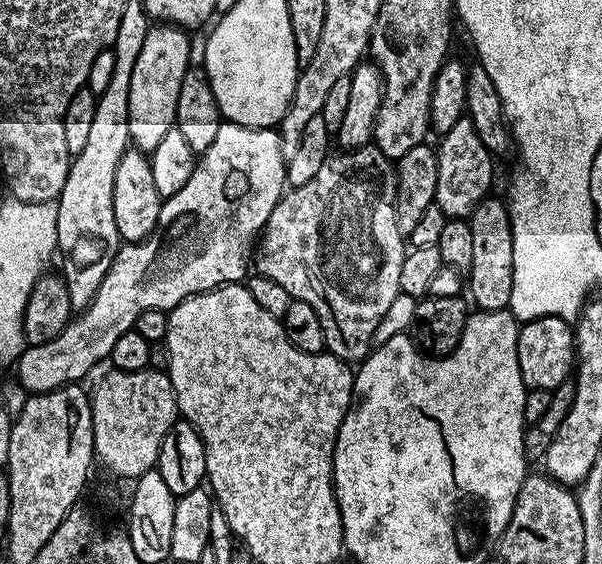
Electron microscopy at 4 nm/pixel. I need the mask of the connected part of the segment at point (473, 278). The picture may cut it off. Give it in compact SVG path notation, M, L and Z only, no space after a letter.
M495 195L484 197L482 203L471 212L469 224L473 231L473 263L470 273L466 274L465 285L471 289L470 300L475 300L474 308L479 311L497 311L507 309L511 303L513 291L513 235L511 234L511 216L507 214L507 202L495 198Z

